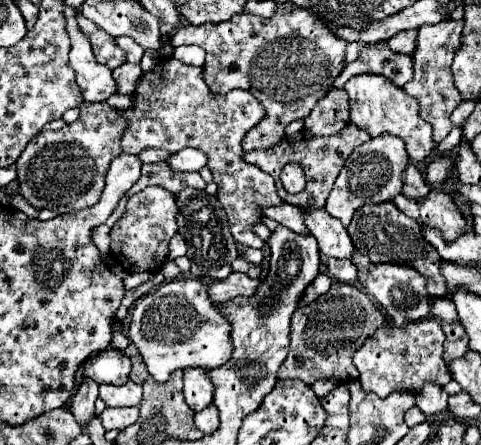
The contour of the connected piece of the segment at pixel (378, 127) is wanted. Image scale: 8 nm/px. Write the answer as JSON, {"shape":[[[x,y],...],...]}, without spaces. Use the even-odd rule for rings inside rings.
{"shape":[[[353,76],[345,84],[345,92],[349,96],[349,122],[353,122],[357,128],[365,130],[367,134],[381,136],[381,134],[393,134],[401,138],[407,146],[407,154],[411,162],[423,162],[435,148],[435,142],[431,138],[431,126],[419,116],[419,104],[403,92],[403,88],[391,84],[383,76]]]}

